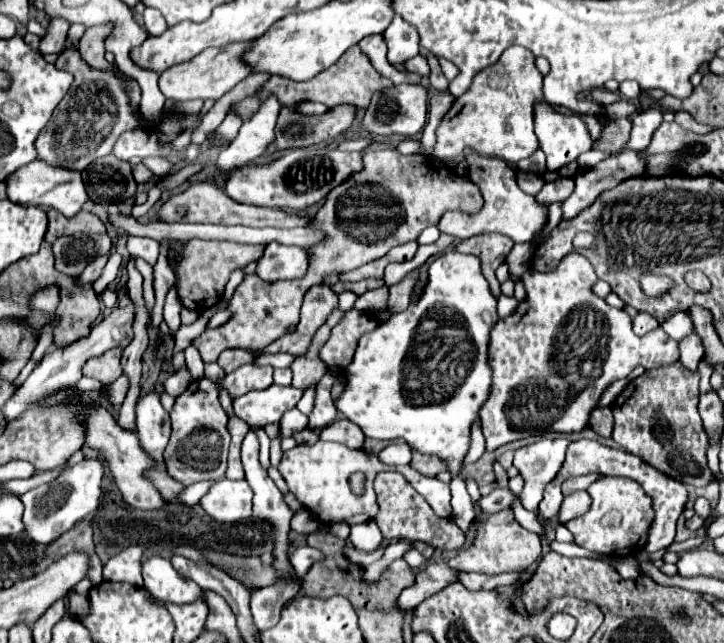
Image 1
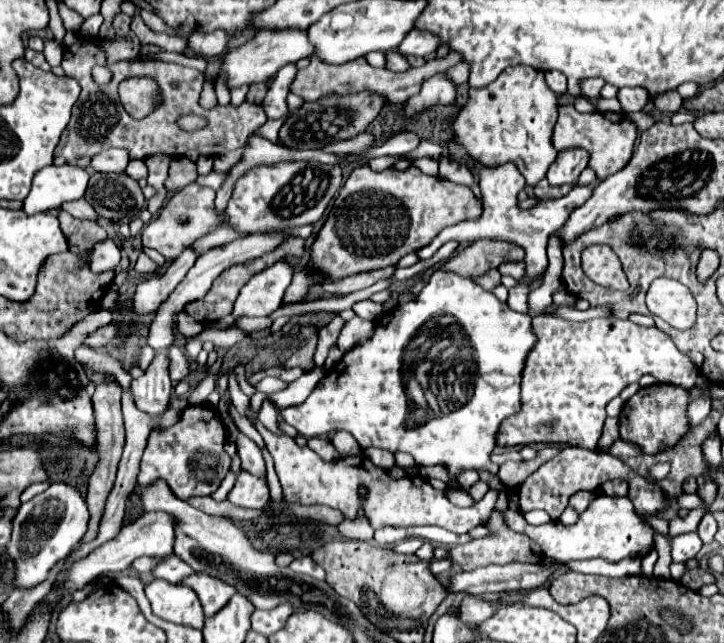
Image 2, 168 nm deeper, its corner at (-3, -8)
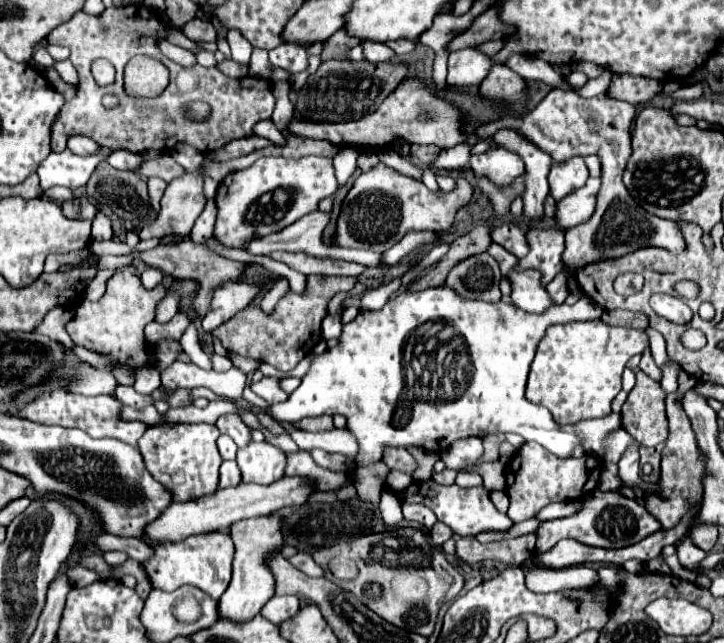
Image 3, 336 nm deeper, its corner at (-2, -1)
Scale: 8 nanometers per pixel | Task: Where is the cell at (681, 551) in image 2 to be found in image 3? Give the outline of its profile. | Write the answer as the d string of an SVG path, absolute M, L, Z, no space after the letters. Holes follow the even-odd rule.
M684 539L678 545L678 559L686 569L698 571L700 563L706 559L706 553L702 553L702 549L698 549L690 539Z

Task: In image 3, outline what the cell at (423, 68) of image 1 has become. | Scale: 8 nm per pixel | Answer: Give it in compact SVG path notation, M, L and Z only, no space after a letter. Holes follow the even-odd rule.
M362 41L362 53L364 59L372 61L372 63L380 63L380 61L390 61L394 57L394 51L390 47L386 47L384 43L376 43L376 41Z

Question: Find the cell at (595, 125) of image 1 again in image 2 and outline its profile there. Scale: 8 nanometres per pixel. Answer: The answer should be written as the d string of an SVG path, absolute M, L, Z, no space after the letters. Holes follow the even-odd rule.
M573 104L559 108L559 120L553 130L553 146L557 150L577 146L577 148L585 148L591 154L589 168L593 168L597 172L599 180L615 174L619 168L623 168L629 162L635 138L637 138L637 128L627 118L627 114L623 114L623 112L621 114L613 114L613 112L581 114L573 108Z

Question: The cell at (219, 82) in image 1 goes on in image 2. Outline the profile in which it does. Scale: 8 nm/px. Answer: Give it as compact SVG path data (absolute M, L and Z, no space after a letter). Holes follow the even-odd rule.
M263 30L257 32L253 40L245 42L243 46L229 48L221 60L221 72L225 72L225 84L229 90L251 86L257 82L267 82L277 74L279 68L287 64L295 64L301 58L311 54L311 44L307 40L305 30Z

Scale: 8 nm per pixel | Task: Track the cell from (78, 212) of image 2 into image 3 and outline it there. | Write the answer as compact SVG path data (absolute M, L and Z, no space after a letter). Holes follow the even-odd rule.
M52 187L52 189L46 189L46 191L44 191L44 195L46 195L46 197L50 197L50 199L54 199L54 201L66 201L66 199L74 197L74 195L72 195L72 191L70 191L70 189L66 189L66 187Z

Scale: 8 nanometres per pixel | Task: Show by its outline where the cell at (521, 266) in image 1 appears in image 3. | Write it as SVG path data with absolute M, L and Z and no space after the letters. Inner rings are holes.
M490 243L490 245L488 245L488 253L500 263L500 269L502 269L504 275L518 263L518 259L516 259L512 253L508 253L504 247L500 247L498 243Z

